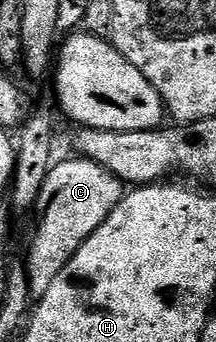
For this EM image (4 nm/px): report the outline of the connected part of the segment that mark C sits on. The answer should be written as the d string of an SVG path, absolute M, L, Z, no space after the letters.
M76 159L77 161L59 160L52 166L46 176L44 192L53 193L45 205L45 214L41 217L41 226L33 237L33 246L29 249L29 287L34 298L40 299L55 283L55 279L69 260L77 254L79 247L115 211L119 202L127 196L126 186L111 171L99 167L94 161Z

